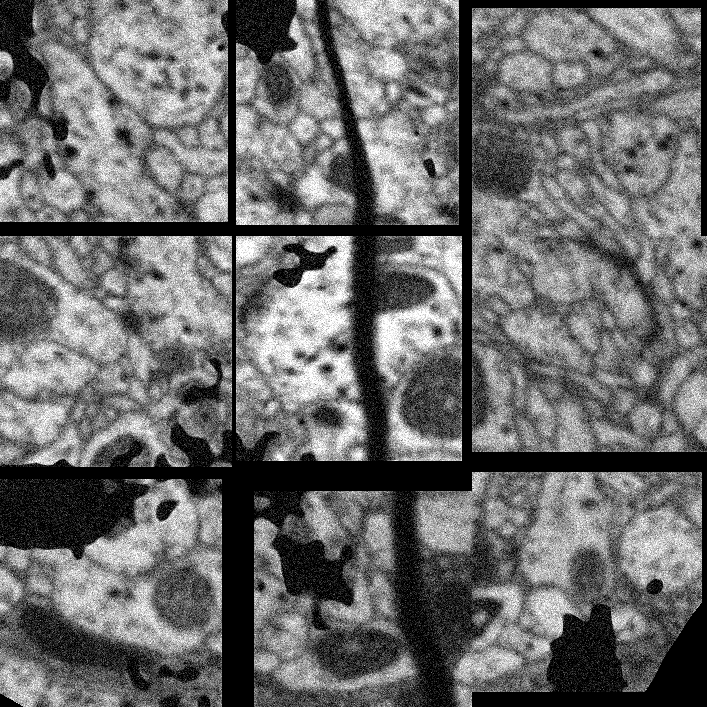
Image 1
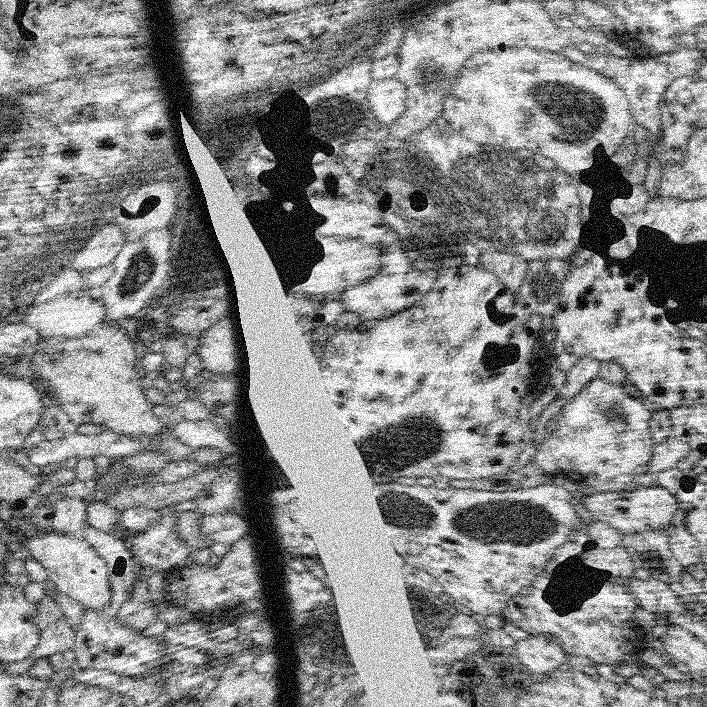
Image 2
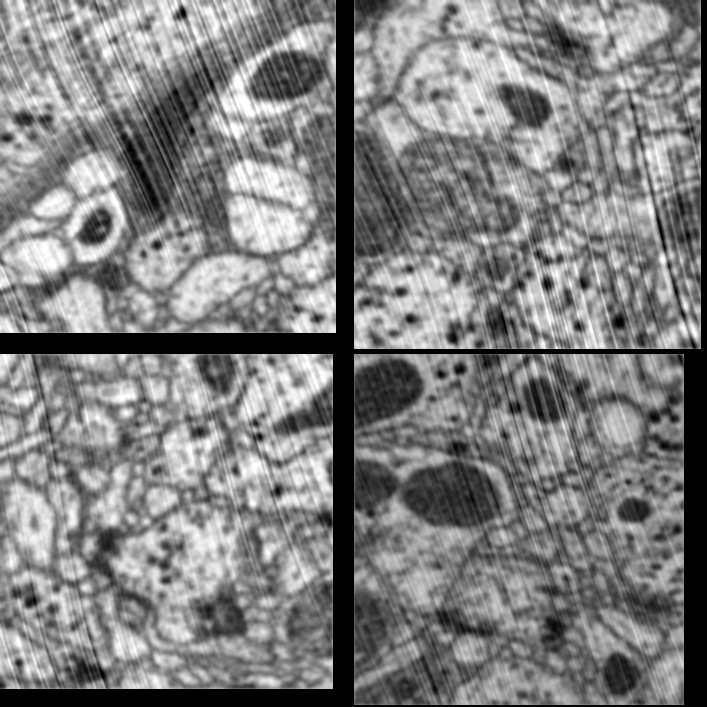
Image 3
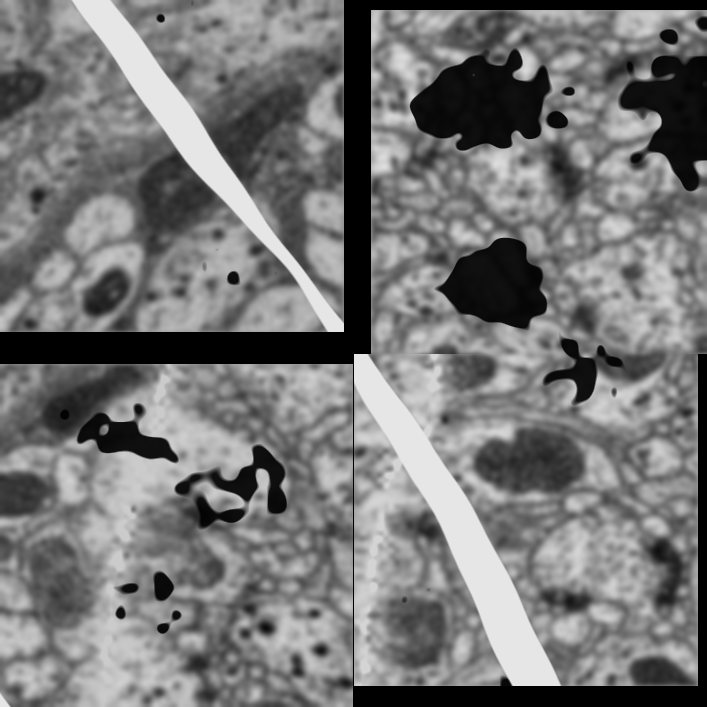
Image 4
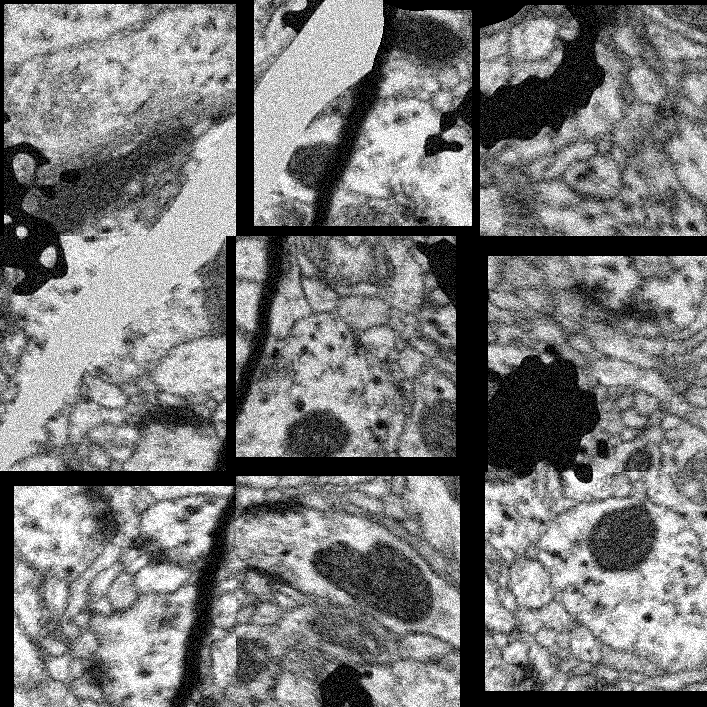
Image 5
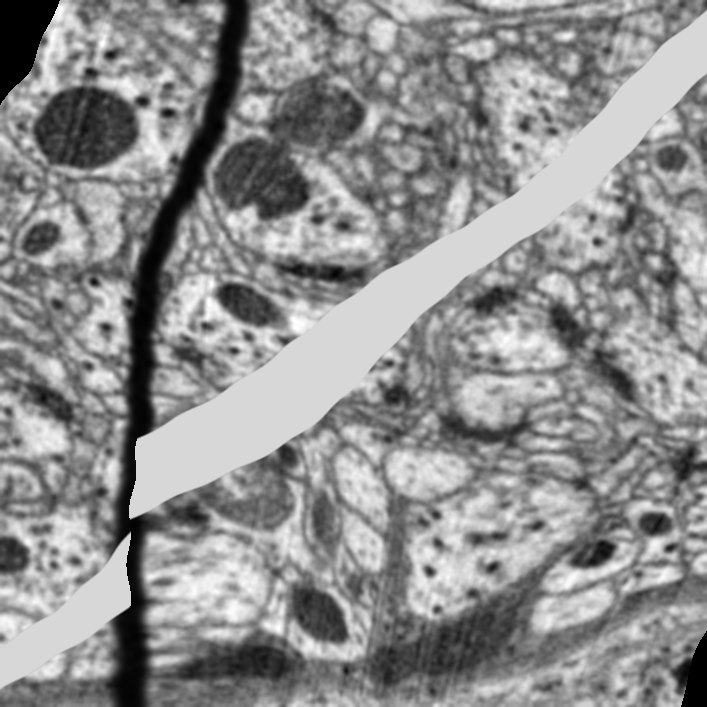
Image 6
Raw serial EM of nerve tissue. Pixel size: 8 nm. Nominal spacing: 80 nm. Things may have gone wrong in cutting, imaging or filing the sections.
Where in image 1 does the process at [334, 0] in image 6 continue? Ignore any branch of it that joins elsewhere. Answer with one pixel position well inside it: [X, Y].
[384, 64]

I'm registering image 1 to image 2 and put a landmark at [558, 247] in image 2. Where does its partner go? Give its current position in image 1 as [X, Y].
[193, 371]

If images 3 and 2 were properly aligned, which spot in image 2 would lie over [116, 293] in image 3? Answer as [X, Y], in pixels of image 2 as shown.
[145, 350]

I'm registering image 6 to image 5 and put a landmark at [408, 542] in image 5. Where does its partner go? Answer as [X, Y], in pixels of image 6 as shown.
[207, 210]

